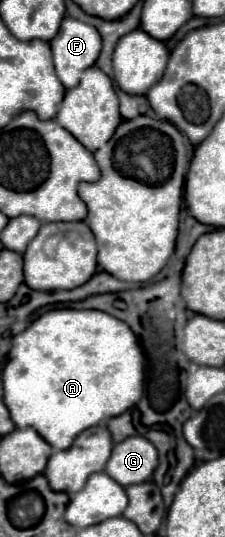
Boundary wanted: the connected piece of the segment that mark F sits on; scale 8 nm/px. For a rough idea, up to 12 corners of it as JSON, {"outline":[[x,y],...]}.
{"outline":[[64,17],[50,41],[66,89],[100,55],[100,33]]}

